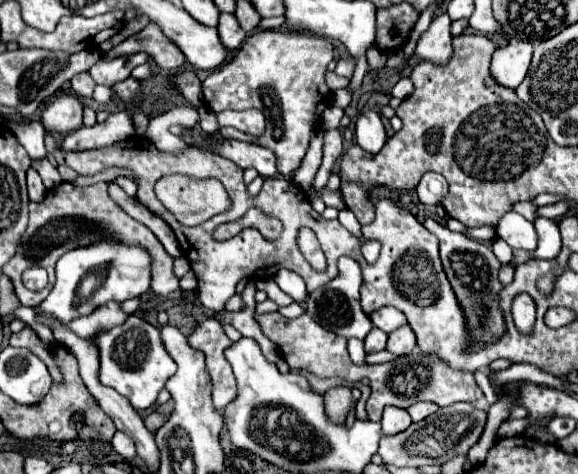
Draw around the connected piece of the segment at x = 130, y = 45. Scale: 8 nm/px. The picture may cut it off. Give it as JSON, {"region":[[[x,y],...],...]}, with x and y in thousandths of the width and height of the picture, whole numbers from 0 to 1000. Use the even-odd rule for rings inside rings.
{"region":[[[256,51],[246,68],[211,84],[201,101],[176,114],[173,127],[194,127],[194,122],[204,122],[215,114],[235,114],[235,110],[260,114],[260,122],[280,143],[308,143],[322,127],[315,118],[311,101],[304,93],[298,93],[287,76],[280,76],[277,59],[270,59],[270,51]]]}

